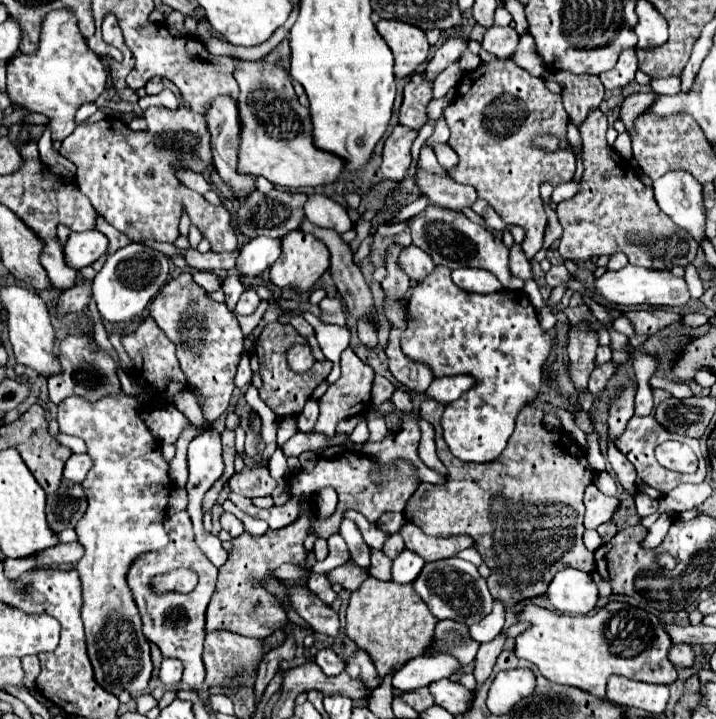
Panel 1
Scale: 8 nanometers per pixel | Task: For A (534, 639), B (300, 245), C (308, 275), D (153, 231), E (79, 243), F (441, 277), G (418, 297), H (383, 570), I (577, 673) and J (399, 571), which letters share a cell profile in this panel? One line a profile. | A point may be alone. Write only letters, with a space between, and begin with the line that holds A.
A I
B C
D
E
F G
H
J

